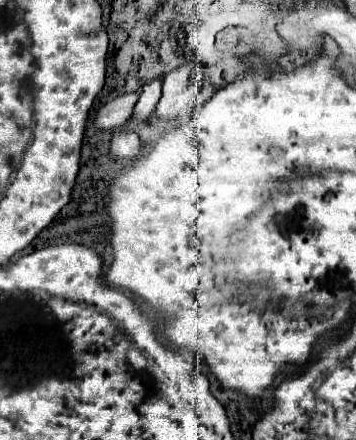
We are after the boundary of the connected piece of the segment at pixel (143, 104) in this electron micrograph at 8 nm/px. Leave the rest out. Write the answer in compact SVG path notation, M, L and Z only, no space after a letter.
M157 78L157 80L143 86L143 92L141 92L141 96L137 100L137 106L133 110L133 120L135 122L145 122L153 114L159 98L161 98L161 80Z

